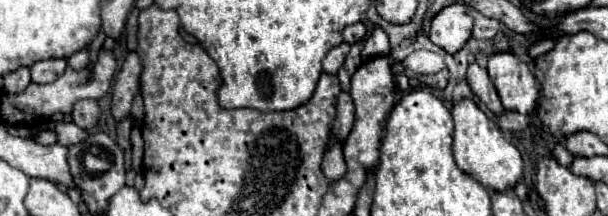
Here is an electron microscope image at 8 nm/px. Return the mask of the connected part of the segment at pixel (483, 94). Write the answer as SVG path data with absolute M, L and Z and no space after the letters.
M471 64L469 70L467 70L467 82L473 90L473 94L495 114L499 116L499 112L505 112L499 96L497 96L497 90L493 86L493 82L489 80L487 76L487 70L483 70L481 66L477 64Z

